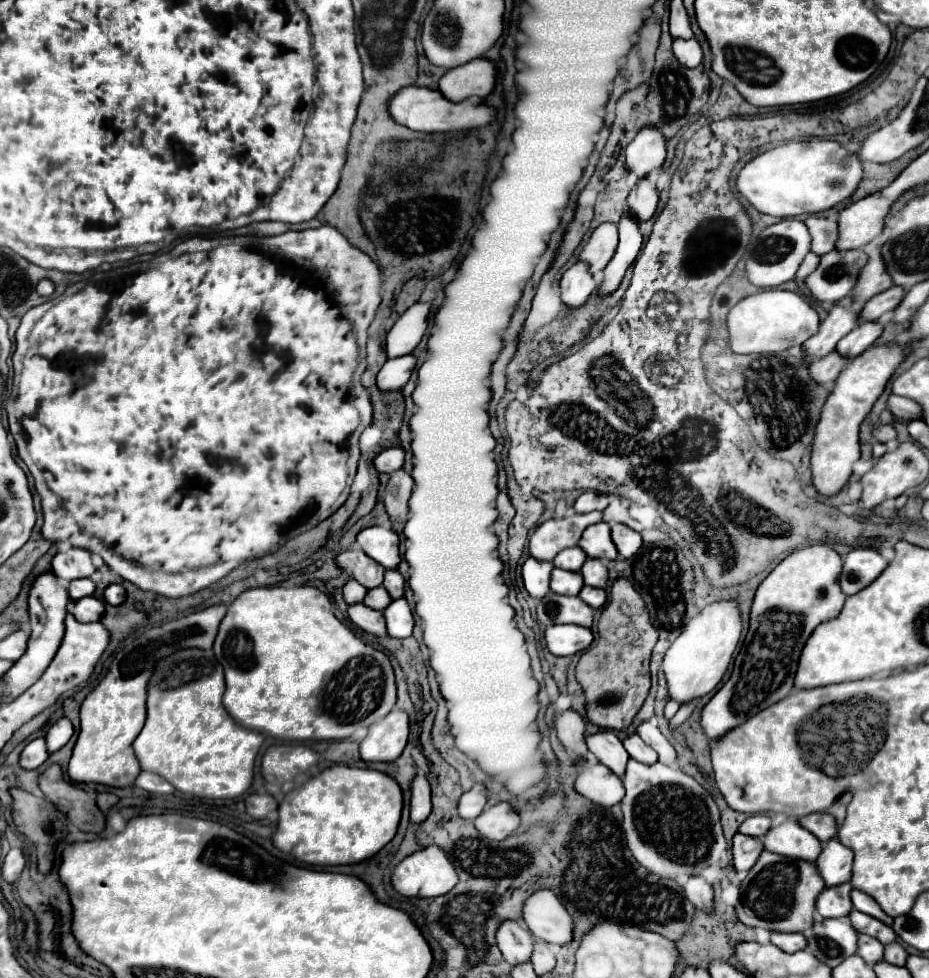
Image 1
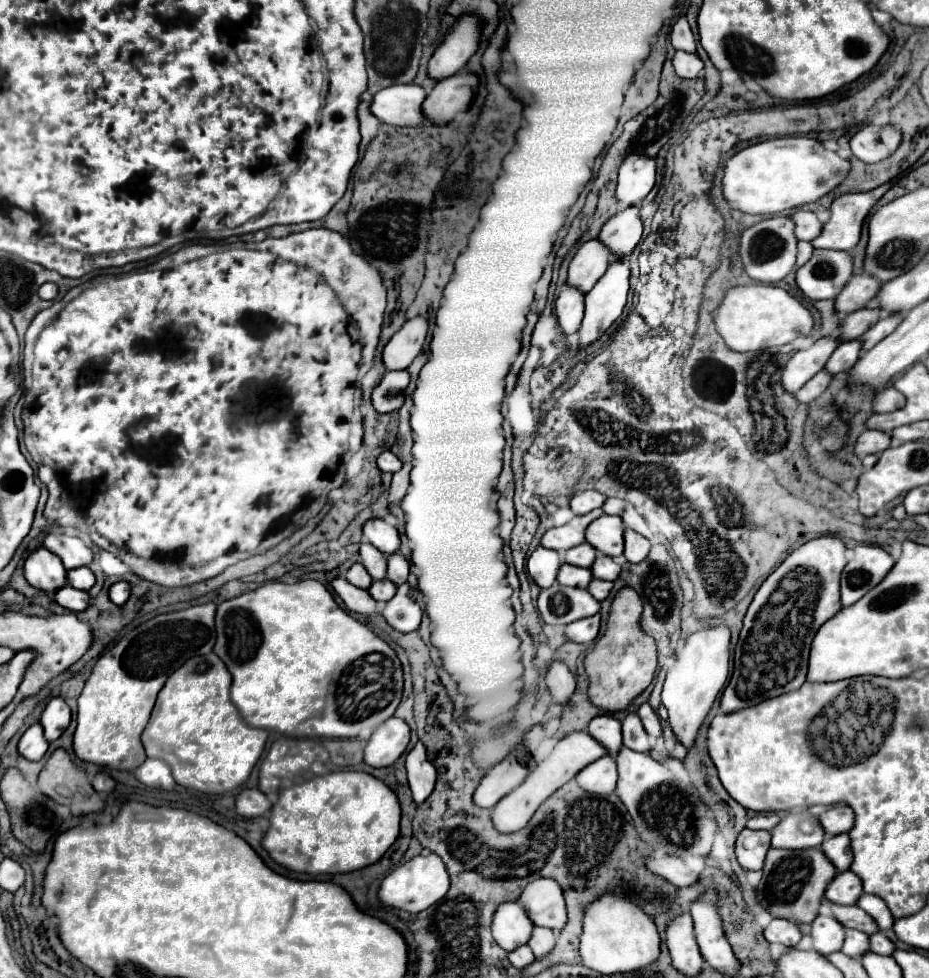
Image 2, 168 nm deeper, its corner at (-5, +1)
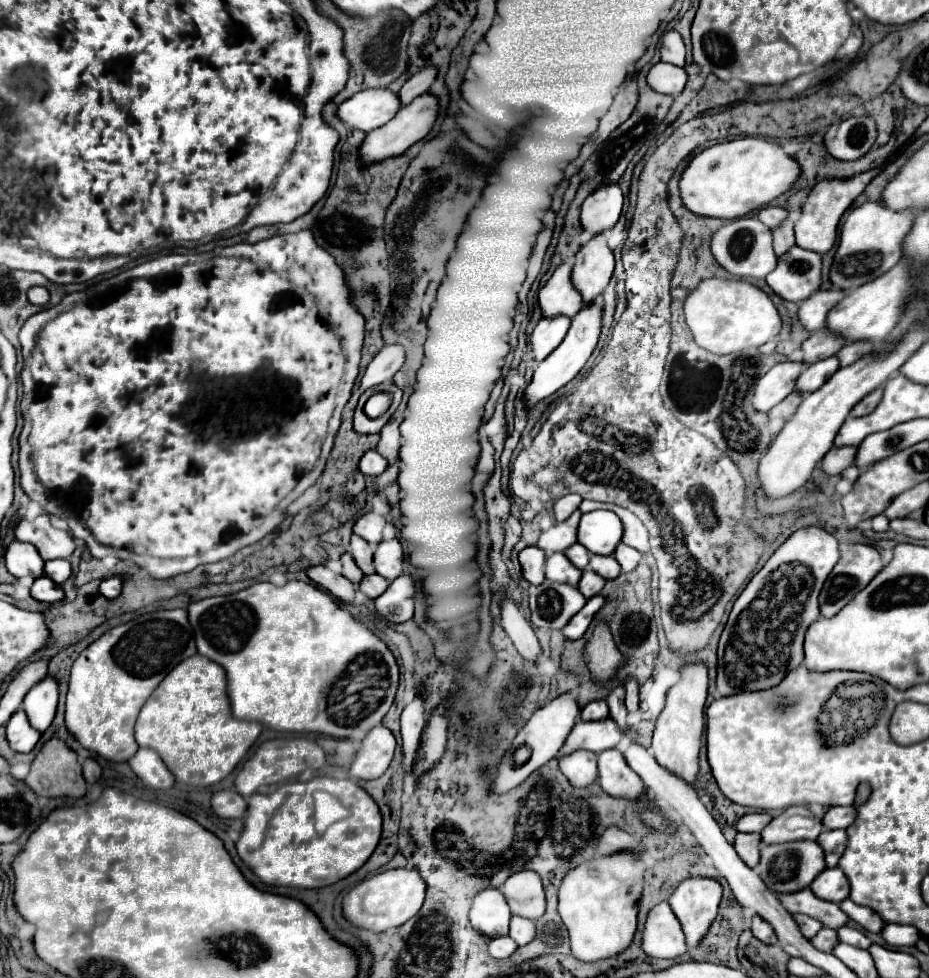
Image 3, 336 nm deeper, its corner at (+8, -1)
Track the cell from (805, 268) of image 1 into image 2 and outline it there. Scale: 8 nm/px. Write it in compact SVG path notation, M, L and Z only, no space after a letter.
M799 241L799 255L797 255L797 267L803 267L813 255L813 245L811 243L805 243L805 241Z

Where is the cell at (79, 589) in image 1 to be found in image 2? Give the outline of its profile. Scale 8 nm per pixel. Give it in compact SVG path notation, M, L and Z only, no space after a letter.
M81 567L81 569L73 569L67 571L67 581L71 587L81 589L81 591L89 591L95 585L95 575L91 573L89 567Z

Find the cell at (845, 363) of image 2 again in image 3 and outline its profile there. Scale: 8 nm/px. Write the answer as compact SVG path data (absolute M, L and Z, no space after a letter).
M828 357L824 361L818 361L814 363L812 367L806 367L798 381L796 381L796 391L802 393L802 395L808 395L808 393L814 393L816 389L820 389L840 367L840 361L836 357Z

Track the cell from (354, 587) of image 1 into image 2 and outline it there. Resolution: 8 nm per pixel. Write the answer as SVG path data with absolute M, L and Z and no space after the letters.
M355 563L355 565L347 571L345 579L347 579L351 585L359 587L359 589L369 589L369 585L371 585L371 577L369 577L369 573L367 573L365 567L359 565L359 563Z

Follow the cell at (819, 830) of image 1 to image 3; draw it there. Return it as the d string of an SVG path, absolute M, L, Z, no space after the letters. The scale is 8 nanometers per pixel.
M848 805L848 807L830 807L828 813L824 815L822 823L828 829L846 829L854 823L856 819L856 805Z

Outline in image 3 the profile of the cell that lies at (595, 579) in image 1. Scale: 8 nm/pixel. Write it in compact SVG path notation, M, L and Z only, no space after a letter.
M592 555L590 563L588 563L588 569L596 571L598 575L602 575L604 579L616 579L620 575L620 565L616 563L616 559L610 555L610 557L604 557L604 555Z

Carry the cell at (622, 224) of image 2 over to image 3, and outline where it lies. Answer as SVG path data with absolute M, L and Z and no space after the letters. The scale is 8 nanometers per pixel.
M596 235L592 237L576 255L576 263L572 269L572 287L582 295L582 303L590 305L596 303L598 297L602 295L602 291L606 289L610 277L614 271L614 255L612 249L606 243L606 235Z

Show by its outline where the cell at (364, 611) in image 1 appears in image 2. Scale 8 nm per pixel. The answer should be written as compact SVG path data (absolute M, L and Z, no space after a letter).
M335 579L331 585L337 591L337 595L343 599L343 603L349 611L365 615L365 617L377 615L379 605L377 605L377 601L373 601L373 597L369 597L369 593L365 589L357 589L357 587L349 585L345 579Z

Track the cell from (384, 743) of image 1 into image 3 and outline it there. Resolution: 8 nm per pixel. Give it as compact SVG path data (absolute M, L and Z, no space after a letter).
M384 725L374 727L366 739L362 741L360 751L356 753L356 759L350 767L350 777L354 779L378 779L388 769L396 749L396 739L390 729Z

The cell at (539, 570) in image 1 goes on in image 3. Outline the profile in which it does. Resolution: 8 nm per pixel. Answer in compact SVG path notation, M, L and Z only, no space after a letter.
M526 547L520 551L518 557L520 557L524 579L530 581L532 585L540 585L544 581L546 553L540 547Z

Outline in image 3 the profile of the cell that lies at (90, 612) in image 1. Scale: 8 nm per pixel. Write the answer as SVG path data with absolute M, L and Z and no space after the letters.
M44 575L40 579L34 579L30 593L36 601L44 601L44 603L60 603L64 599L64 591L60 589L60 585L52 583L52 579Z

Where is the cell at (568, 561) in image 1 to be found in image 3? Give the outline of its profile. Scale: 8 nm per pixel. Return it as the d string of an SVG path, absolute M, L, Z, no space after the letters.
M574 543L572 547L568 547L568 551L564 551L564 555L578 567L578 569L586 569L588 561L590 561L590 551L580 545L580 543Z

